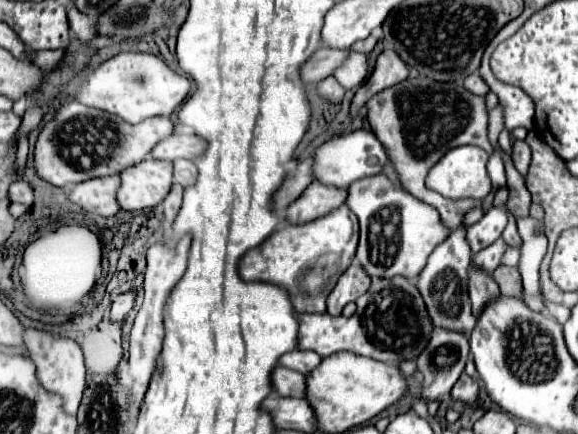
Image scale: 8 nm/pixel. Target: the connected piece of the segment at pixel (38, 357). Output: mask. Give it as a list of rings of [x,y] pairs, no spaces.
[[[24,329],[24,343],[30,349],[30,357],[36,363],[36,375],[44,389],[58,393],[64,399],[64,409],[70,415],[76,415],[84,391],[84,357],[78,343],[38,329]]]

